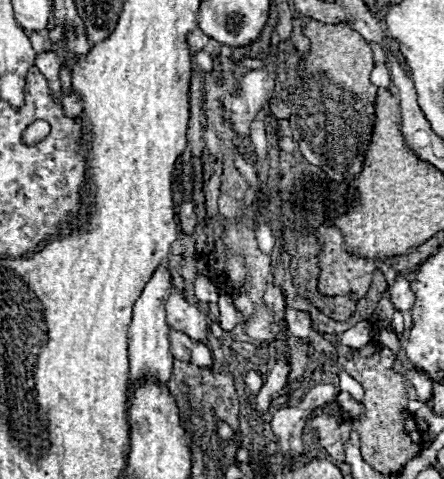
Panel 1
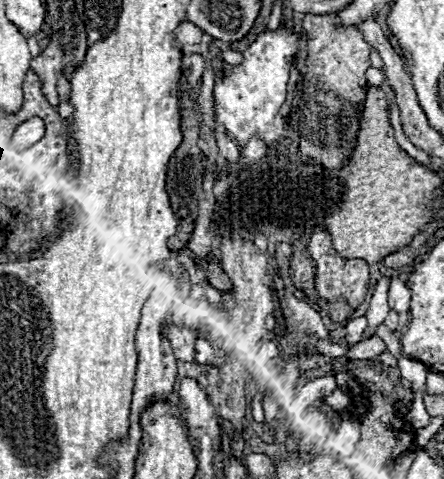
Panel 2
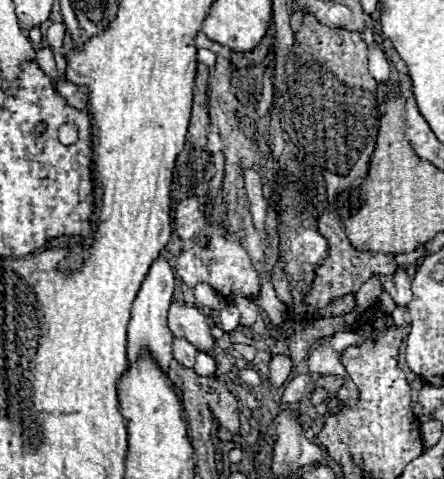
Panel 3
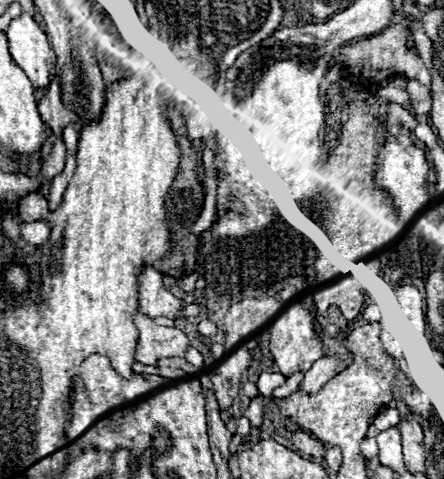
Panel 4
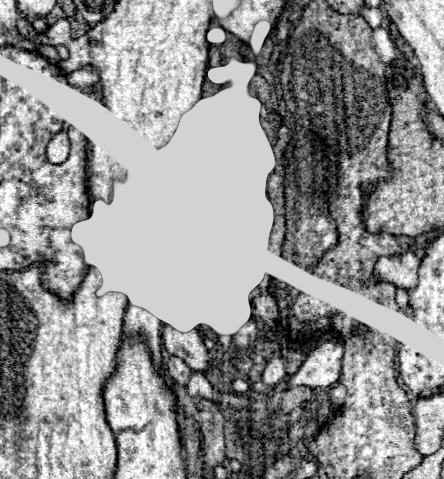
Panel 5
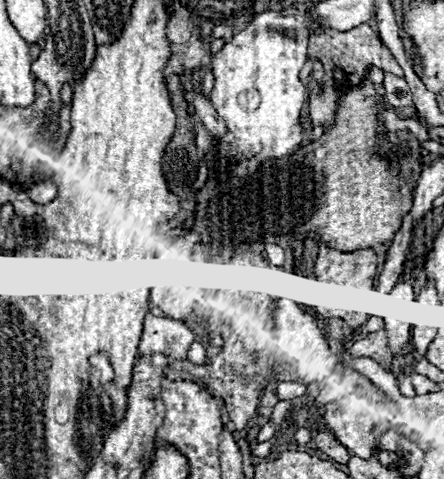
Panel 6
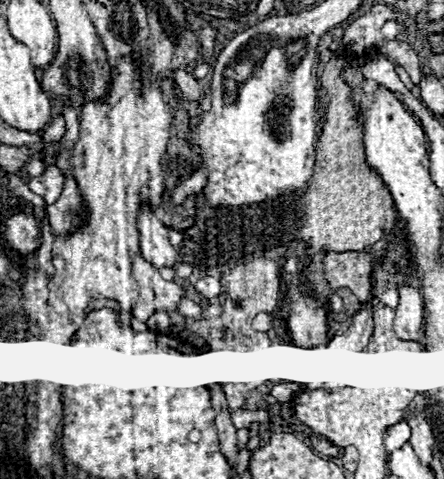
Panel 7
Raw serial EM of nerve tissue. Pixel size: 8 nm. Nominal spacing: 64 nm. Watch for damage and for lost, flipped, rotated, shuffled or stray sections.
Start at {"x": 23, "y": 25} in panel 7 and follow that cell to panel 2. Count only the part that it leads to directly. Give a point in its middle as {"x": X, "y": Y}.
{"x": 23, "y": 3}

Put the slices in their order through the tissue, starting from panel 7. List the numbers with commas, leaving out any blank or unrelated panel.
7, 4, 6, 2, 1, 3, 5

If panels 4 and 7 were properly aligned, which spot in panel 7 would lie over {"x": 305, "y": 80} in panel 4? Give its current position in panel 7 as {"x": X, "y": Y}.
{"x": 294, "y": 66}

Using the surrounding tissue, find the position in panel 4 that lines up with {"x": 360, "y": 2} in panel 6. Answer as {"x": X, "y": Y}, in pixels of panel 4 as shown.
{"x": 385, "y": 5}

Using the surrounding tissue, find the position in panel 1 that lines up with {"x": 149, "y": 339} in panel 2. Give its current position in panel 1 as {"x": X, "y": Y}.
{"x": 144, "y": 335}

